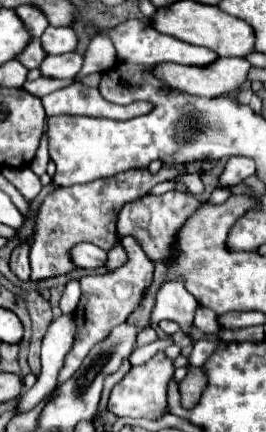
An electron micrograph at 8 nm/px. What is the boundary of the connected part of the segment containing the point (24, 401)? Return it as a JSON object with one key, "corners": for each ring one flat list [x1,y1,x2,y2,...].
{"corners":[[62,314,48,326,42,340,42,372,36,384,20,396,16,414,32,410,58,386,58,372,64,366,64,358,70,352,70,346,74,344,74,330,76,322,72,314]]}

